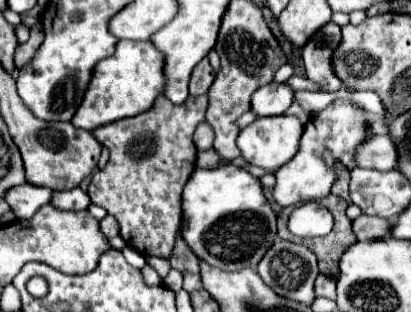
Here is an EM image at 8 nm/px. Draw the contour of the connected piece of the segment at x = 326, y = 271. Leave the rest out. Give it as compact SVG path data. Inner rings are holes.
M330 194L328 198L322 200L322 204L334 216L334 228L332 228L332 232L328 236L322 236L322 238L298 238L298 236L290 234L288 226L286 226L288 216L290 216L290 208L284 208L282 216L278 218L278 236L284 238L284 240L290 240L290 242L298 242L298 244L308 246L318 258L320 274L338 280L338 276L340 276L338 260L344 254L344 250L348 250L348 246L352 246L356 242L356 236L352 232L352 220L346 216L346 208L348 208L346 200Z

